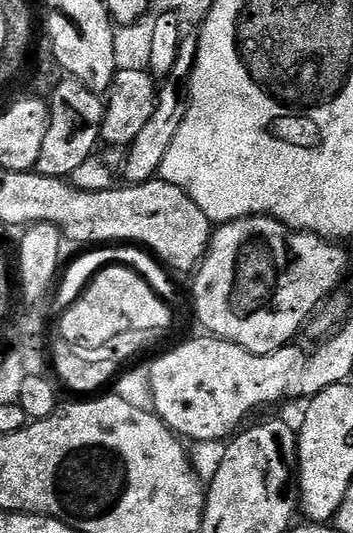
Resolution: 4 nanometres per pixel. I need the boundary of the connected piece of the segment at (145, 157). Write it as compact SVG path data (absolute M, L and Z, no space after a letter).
M186 34L179 43L178 57L175 65L164 81L160 84L157 94L155 111L151 115L151 120L147 121L145 128L139 133L135 141L129 145L126 152L125 178L128 184L148 183L154 178L164 166L165 157L175 133L178 132L179 125L186 117L188 107L188 83L193 73L194 61L197 56L197 35Z

